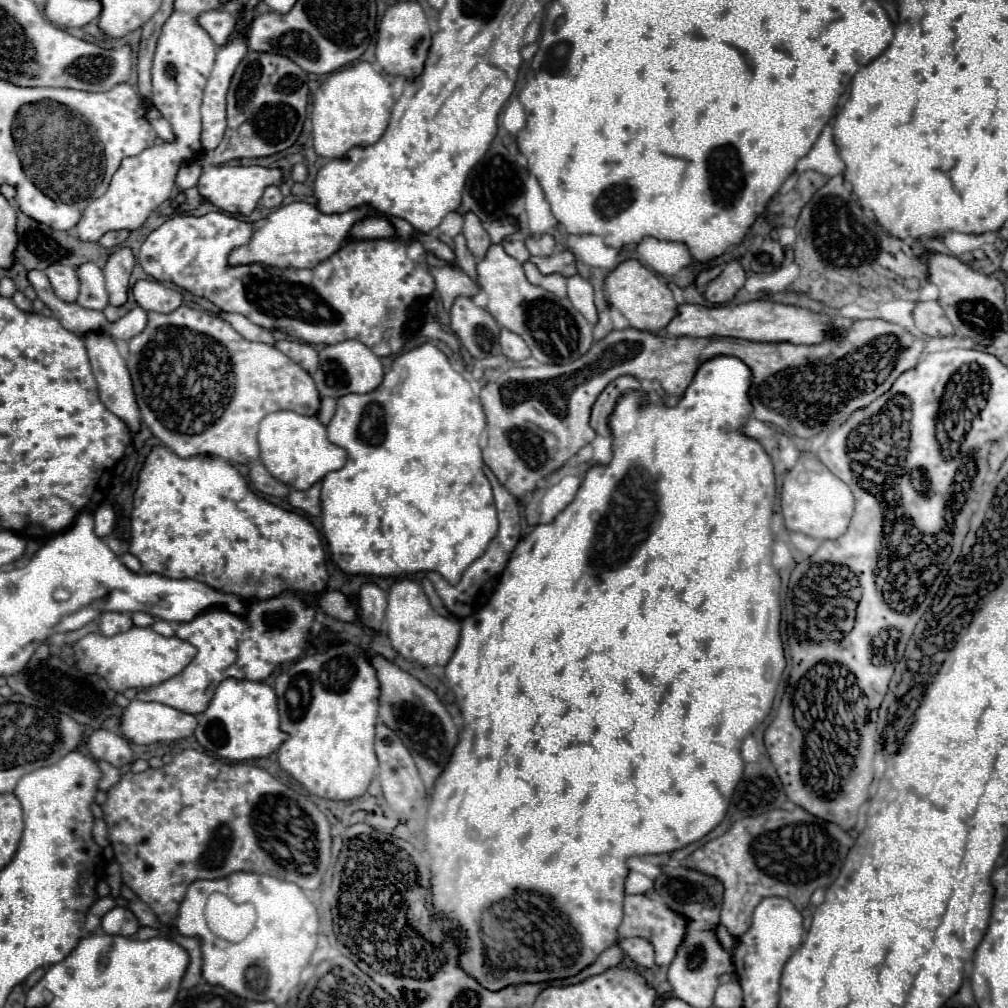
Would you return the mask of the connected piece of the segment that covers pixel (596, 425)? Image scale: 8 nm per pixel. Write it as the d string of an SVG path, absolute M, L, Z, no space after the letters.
M617 377L615 381L611 381L607 385L607 389L603 389L603 393L597 397L593 409L591 409L591 427L595 429L597 435L603 437L611 437L609 427L607 427L607 417L613 411L615 401L619 399L619 395L625 389L637 389L637 391L661 391L661 385L657 381L645 381L645 379L637 379L637 377Z

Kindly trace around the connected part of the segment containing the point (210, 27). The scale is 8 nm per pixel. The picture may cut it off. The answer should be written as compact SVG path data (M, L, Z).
M207 11L199 17L199 25L213 37L217 47L223 47L237 29L237 17L225 11Z

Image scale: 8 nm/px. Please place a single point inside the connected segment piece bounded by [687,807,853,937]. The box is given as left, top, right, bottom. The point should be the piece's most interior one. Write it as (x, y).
(777, 853)

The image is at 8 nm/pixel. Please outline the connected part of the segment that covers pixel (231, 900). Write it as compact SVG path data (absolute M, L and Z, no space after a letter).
M237 871L223 879L193 881L175 921L181 935L197 937L203 943L203 977L207 983L221 985L245 999L271 999L277 1001L277 1005L285 1005L291 991L299 985L301 971L307 967L317 945L317 925L317 907L309 901L301 887L271 875L247 871Z

